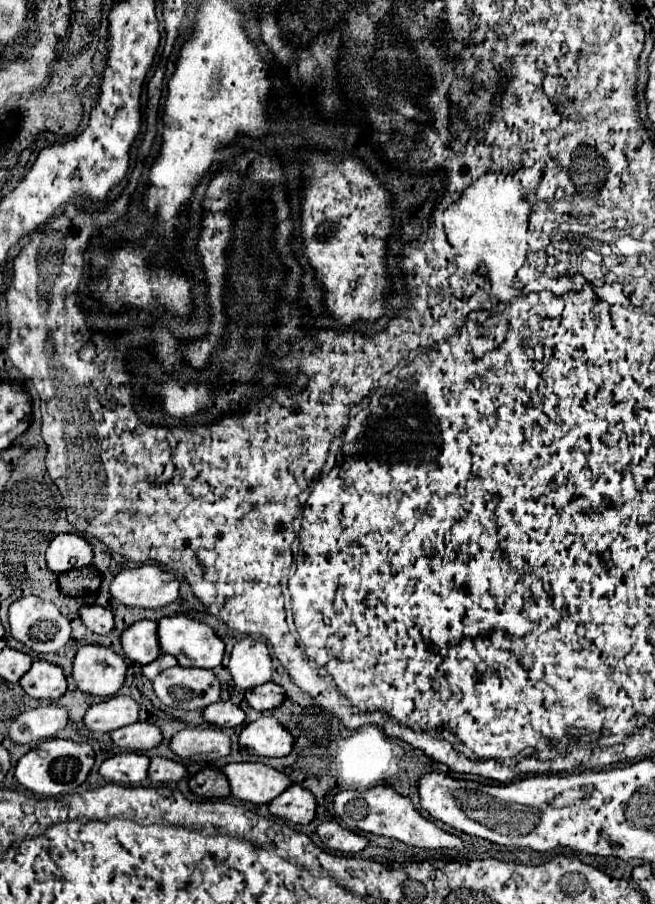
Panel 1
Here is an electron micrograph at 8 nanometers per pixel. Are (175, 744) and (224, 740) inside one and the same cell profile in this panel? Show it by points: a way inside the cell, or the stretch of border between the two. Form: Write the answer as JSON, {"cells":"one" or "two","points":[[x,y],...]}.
{"cells":"one","points":[[200,738]]}

